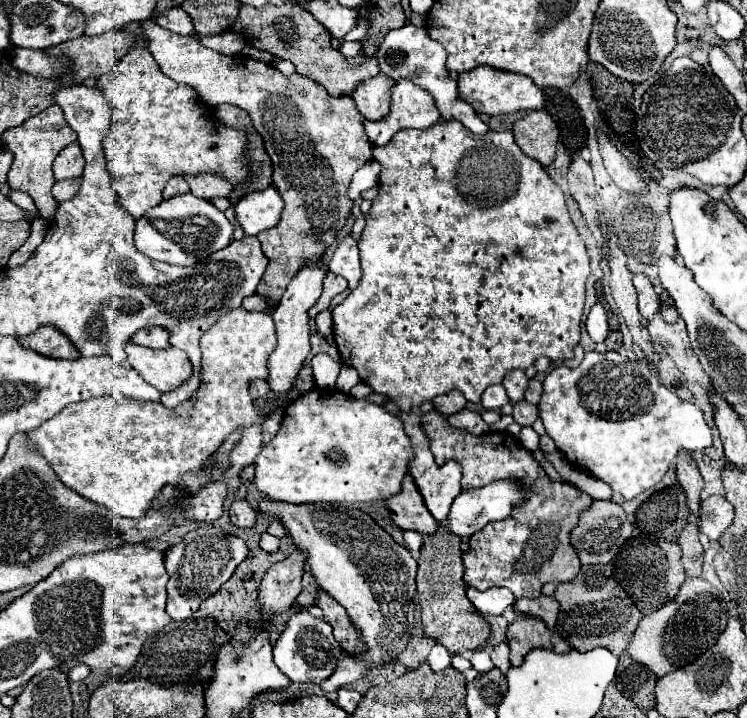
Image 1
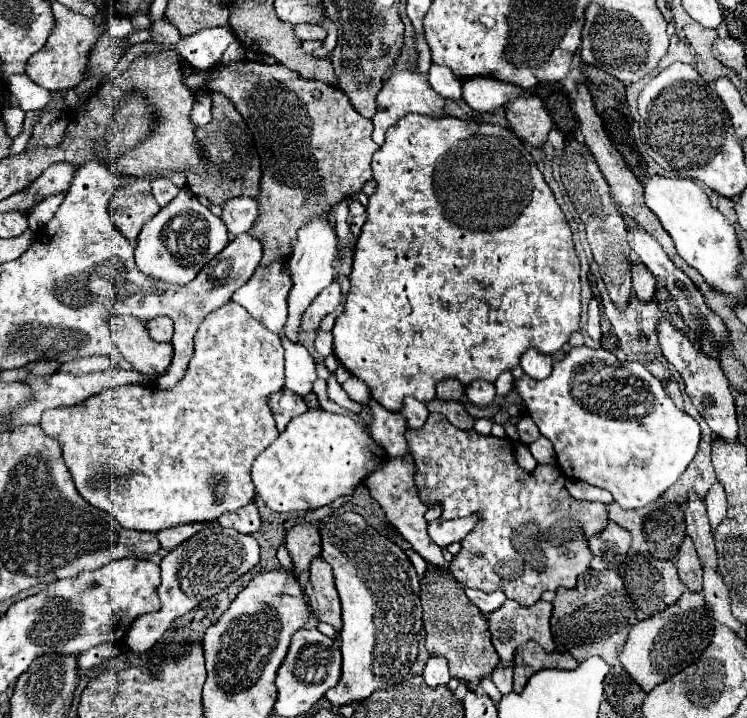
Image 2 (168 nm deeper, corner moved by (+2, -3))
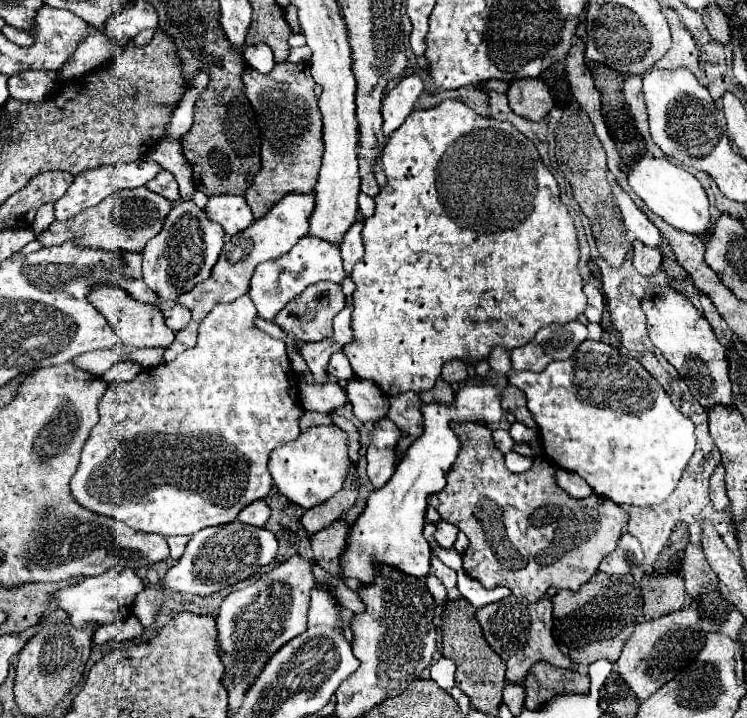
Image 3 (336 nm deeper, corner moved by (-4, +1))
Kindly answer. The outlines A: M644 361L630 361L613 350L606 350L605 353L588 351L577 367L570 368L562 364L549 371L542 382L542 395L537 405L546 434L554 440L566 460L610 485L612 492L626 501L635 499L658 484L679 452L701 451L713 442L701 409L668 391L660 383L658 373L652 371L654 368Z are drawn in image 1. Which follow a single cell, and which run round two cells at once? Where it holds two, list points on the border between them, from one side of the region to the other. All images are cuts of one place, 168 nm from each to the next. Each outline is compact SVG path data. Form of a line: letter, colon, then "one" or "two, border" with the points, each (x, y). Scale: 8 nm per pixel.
A: one

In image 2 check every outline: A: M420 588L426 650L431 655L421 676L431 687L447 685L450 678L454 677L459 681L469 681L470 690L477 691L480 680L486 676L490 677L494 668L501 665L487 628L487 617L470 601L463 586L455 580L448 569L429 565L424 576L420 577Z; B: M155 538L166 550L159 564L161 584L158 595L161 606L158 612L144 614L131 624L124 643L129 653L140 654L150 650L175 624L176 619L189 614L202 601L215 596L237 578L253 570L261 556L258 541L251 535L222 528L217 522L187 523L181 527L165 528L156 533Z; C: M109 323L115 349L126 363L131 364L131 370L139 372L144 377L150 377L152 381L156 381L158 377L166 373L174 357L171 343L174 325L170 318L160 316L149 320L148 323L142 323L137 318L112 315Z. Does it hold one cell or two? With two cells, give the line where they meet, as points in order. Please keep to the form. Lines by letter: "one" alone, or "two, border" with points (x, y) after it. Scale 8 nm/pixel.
A: two, border (431, 655), (443, 655), (445, 657), (451, 676)
B: two, border (211, 522), (209, 526), (194, 533), (166, 552)
C: two, border (145, 323), (147, 334), (152, 339), (170, 343)

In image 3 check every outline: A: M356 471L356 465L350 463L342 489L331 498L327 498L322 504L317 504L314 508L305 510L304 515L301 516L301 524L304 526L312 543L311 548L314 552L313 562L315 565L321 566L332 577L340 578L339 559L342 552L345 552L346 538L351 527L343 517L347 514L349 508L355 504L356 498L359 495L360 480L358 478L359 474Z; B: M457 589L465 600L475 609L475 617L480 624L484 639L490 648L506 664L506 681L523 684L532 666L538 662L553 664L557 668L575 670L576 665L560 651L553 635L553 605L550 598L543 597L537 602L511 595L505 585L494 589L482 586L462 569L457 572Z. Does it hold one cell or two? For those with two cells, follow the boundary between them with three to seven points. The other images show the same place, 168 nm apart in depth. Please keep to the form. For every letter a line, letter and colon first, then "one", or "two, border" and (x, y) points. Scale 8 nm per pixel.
A: two, border (342, 517), (335, 519), (328, 526), (315, 531), (309, 536)
B: two, border (510, 595), (490, 603), (485, 603), (475, 609)

